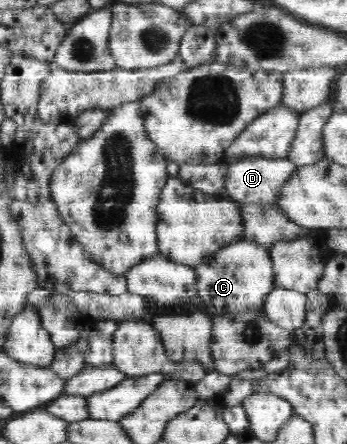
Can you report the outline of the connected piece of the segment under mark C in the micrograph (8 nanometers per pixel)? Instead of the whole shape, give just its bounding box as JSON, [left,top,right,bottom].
[193,239,275,315]

